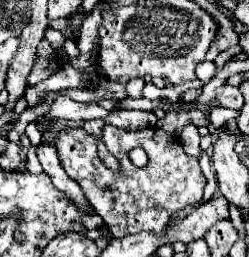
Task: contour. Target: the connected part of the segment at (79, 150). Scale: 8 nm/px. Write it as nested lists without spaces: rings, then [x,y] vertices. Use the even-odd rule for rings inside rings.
[[[105,124],[103,142],[109,152],[119,160],[119,172],[115,174],[97,156],[97,140],[87,134],[83,128],[65,128],[55,136],[57,156],[61,166],[73,178],[87,200],[95,208],[95,212],[105,220],[107,228],[115,238],[123,238],[137,232],[163,232],[171,214],[187,208],[203,204],[203,188],[205,176],[201,172],[199,160],[187,156],[179,138],[163,132],[161,128],[143,128],[143,130],[121,130],[117,126]],[[141,146],[149,162],[143,168],[133,166],[129,160],[129,150]]]

